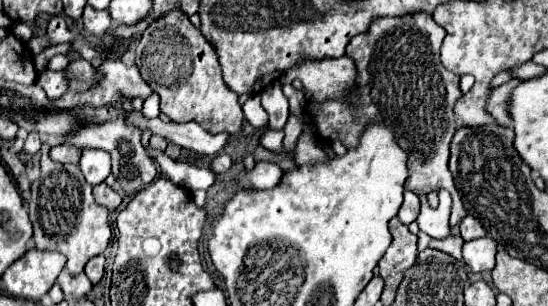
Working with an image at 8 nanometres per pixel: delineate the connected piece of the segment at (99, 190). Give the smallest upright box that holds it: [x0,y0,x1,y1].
[94,182,122,210]

